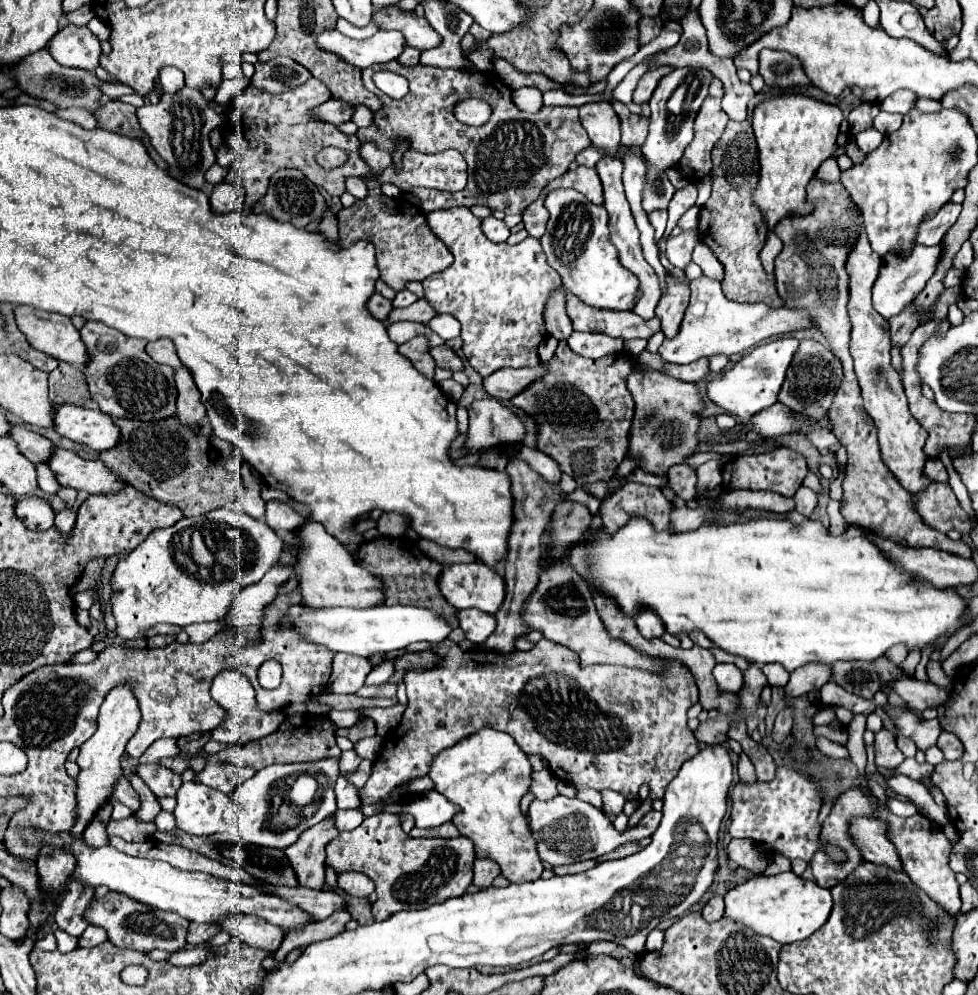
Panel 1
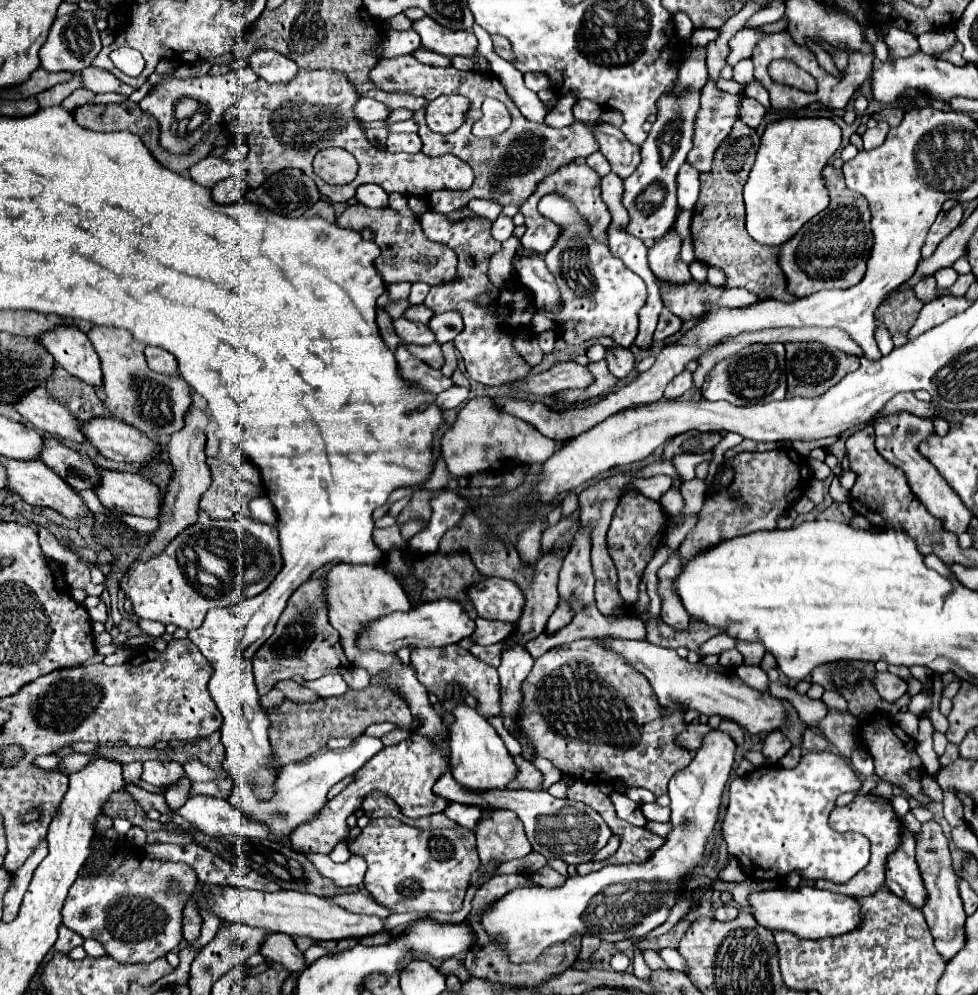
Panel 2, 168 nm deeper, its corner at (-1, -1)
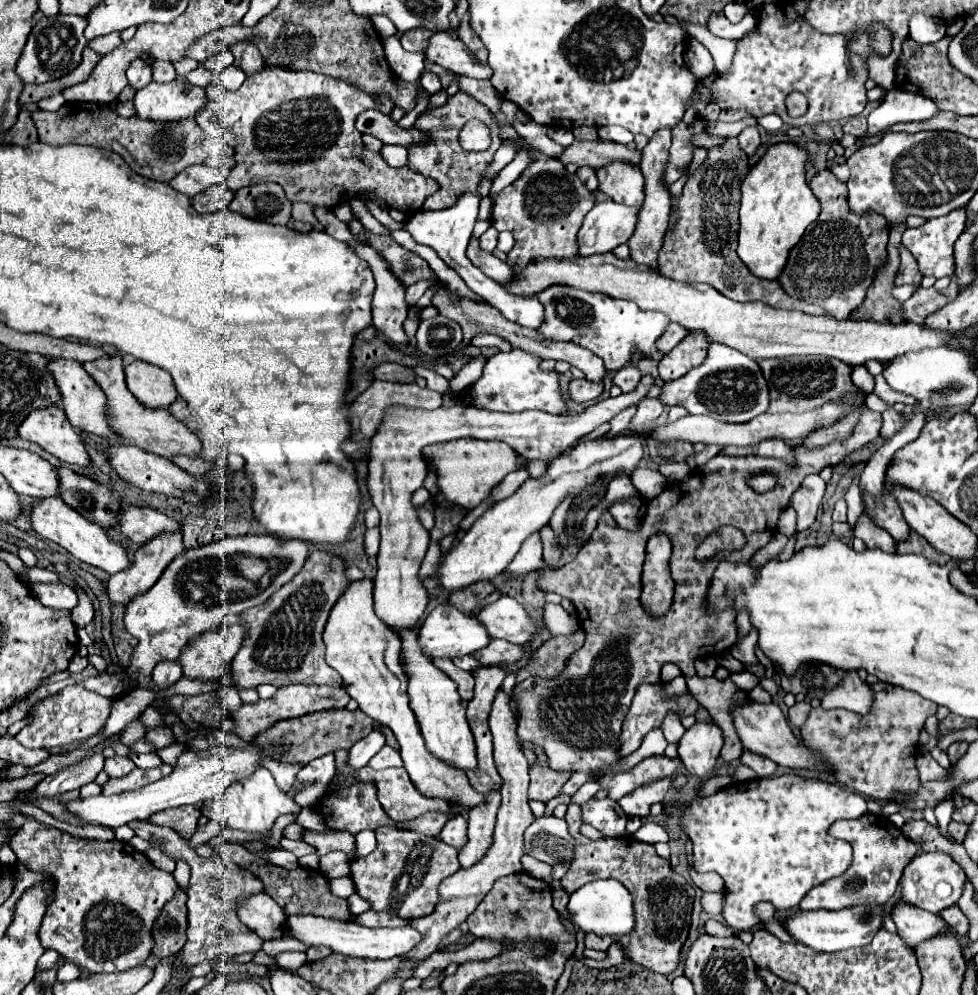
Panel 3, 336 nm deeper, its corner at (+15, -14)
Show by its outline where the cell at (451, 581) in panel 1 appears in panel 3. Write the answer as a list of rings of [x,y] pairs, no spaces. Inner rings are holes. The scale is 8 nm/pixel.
[[[502,595],[498,601],[482,607],[476,613],[476,619],[484,625],[490,637],[506,639],[516,645],[532,641],[532,633],[536,629],[524,607],[508,595]]]

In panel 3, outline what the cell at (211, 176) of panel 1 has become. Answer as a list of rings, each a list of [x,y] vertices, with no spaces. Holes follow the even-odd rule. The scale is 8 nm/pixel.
[[[192,165],[188,169],[184,169],[180,175],[176,175],[176,179],[172,179],[172,187],[188,197],[198,195],[202,191],[206,191],[212,185],[224,183],[228,177],[226,169],[218,169],[218,167],[208,167],[208,165]]]

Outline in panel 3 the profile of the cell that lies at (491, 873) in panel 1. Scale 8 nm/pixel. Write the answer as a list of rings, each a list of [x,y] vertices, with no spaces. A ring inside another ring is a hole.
[[[496,791],[496,795],[486,795],[486,799],[488,803],[484,803],[484,807],[476,807],[476,811],[468,813],[468,841],[458,853],[458,861],[462,867],[472,867],[474,863],[478,863],[494,841],[500,791]]]

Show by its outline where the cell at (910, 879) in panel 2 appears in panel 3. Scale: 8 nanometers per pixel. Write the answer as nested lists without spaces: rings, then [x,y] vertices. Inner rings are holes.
[[[896,901],[894,905],[896,907],[892,909],[892,919],[896,923],[898,935],[904,937],[910,947],[916,947],[920,941],[946,931],[946,923],[942,917],[928,913],[920,907],[912,907],[904,901]]]

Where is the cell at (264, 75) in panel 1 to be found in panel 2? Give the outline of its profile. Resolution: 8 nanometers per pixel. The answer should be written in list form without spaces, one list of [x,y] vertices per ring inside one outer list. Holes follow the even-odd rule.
[[[254,50],[248,64],[266,82],[290,82],[298,70],[296,62],[276,50]]]

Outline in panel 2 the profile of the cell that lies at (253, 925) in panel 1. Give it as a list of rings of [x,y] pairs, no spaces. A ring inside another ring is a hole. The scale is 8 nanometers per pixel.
[[[272,934],[260,948],[260,954],[272,958],[274,962],[282,964],[288,972],[296,972],[296,974],[300,974],[308,966],[304,954],[296,948],[296,944],[288,934]]]

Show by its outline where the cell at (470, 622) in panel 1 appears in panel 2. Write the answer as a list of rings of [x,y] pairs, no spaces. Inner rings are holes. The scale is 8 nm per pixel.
[[[478,618],[476,620],[476,632],[472,634],[472,640],[480,646],[490,646],[490,644],[498,644],[502,640],[506,640],[514,630],[514,624],[510,622],[488,622]]]

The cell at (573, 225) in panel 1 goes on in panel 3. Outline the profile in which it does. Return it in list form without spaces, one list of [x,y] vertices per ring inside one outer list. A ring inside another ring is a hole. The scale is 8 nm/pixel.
[[[552,285],[534,295],[544,305],[544,321],[536,329],[548,341],[572,341],[596,353],[608,371],[620,369],[638,347],[646,357],[660,359],[654,343],[670,319],[656,311],[640,311],[636,303],[620,301],[602,293],[580,291],[568,285]]]

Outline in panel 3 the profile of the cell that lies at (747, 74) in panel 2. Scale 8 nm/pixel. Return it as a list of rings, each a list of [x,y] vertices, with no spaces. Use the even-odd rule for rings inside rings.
[[[682,23],[684,29],[688,29],[688,33],[698,39],[702,45],[706,45],[716,61],[716,71],[720,75],[726,75],[732,67],[732,57],[734,57],[734,51],[736,51],[736,43],[734,39],[720,39],[716,35],[712,35],[708,29],[702,29],[702,27],[692,27],[692,25],[686,25]]]

